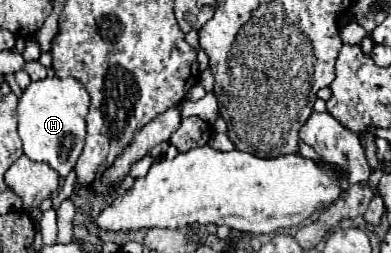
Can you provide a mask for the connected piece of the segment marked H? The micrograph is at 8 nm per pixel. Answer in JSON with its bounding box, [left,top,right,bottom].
[17,77,89,179]

